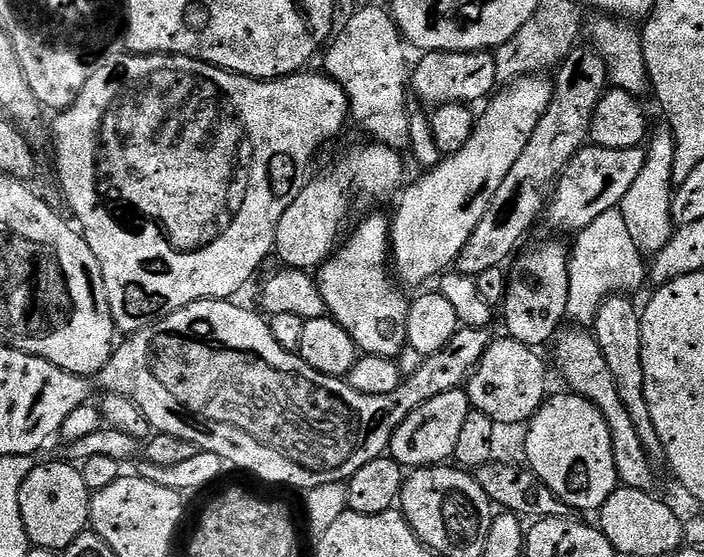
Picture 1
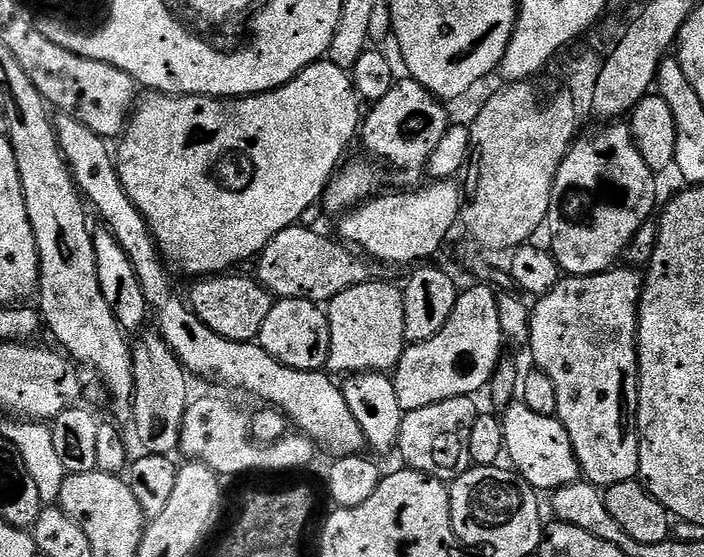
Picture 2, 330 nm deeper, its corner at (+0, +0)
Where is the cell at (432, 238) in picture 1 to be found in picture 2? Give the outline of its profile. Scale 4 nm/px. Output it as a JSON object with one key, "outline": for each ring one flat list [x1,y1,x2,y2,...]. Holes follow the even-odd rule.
{"outline":[[372,280,369,284,350,286,326,305,330,322,330,354,327,371,332,374,362,372,391,373,402,358,404,338,404,294,392,282]]}

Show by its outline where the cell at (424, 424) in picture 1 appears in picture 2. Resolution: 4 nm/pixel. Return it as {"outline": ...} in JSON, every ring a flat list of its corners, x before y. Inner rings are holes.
{"outline":[[470,396,446,398,446,402,434,402,434,406,422,406,422,410,405,412,398,445,398,456,416,472,436,476,451,482,473,467,470,454,470,430,478,415,477,401]]}

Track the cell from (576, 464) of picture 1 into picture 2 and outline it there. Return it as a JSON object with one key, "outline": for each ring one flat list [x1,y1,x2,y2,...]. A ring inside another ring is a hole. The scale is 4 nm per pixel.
{"outline":[[513,402,503,409,504,451,511,467,520,473,537,493,551,494,556,489,581,479,580,463,574,454,570,434,556,416,534,414,523,402]]}

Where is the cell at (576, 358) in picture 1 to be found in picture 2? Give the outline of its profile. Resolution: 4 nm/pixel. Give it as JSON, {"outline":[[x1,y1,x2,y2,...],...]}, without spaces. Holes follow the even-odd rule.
{"outline":[[615,266,607,272,590,274,589,276,565,275,544,296,539,297,531,305,530,338,527,347,532,348,532,356,536,359,535,367,554,382,554,394,558,394,556,416,566,426,570,434,570,442,574,446,574,454,580,463,580,471,587,483,596,485,603,490,614,486,618,482,635,480,640,474,640,438,636,431,636,389,640,387,640,363,636,357,636,329,640,319,640,295,644,292,644,276,636,273,632,268]]}

